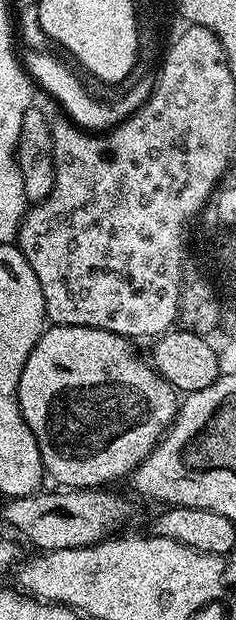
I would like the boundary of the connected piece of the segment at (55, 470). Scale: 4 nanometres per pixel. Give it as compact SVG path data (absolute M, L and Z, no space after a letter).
M50 324L45 332L41 334L39 343L31 351L27 363L23 367L23 375L19 375L19 387L17 388L17 398L19 407L23 411L23 419L27 427L37 440L41 462L45 465L46 474L58 481L58 486L68 487L70 489L96 489L98 487L109 487L120 477L128 478L134 469L138 469L147 459L147 455L154 449L157 442L165 434L165 430L173 423L173 418L177 415L177 406L179 404L179 394L173 388L167 379L160 377L148 360L145 361L137 354L137 349L132 340L128 337L120 337L111 331L103 331L95 327L75 327L74 325L54 325Z

